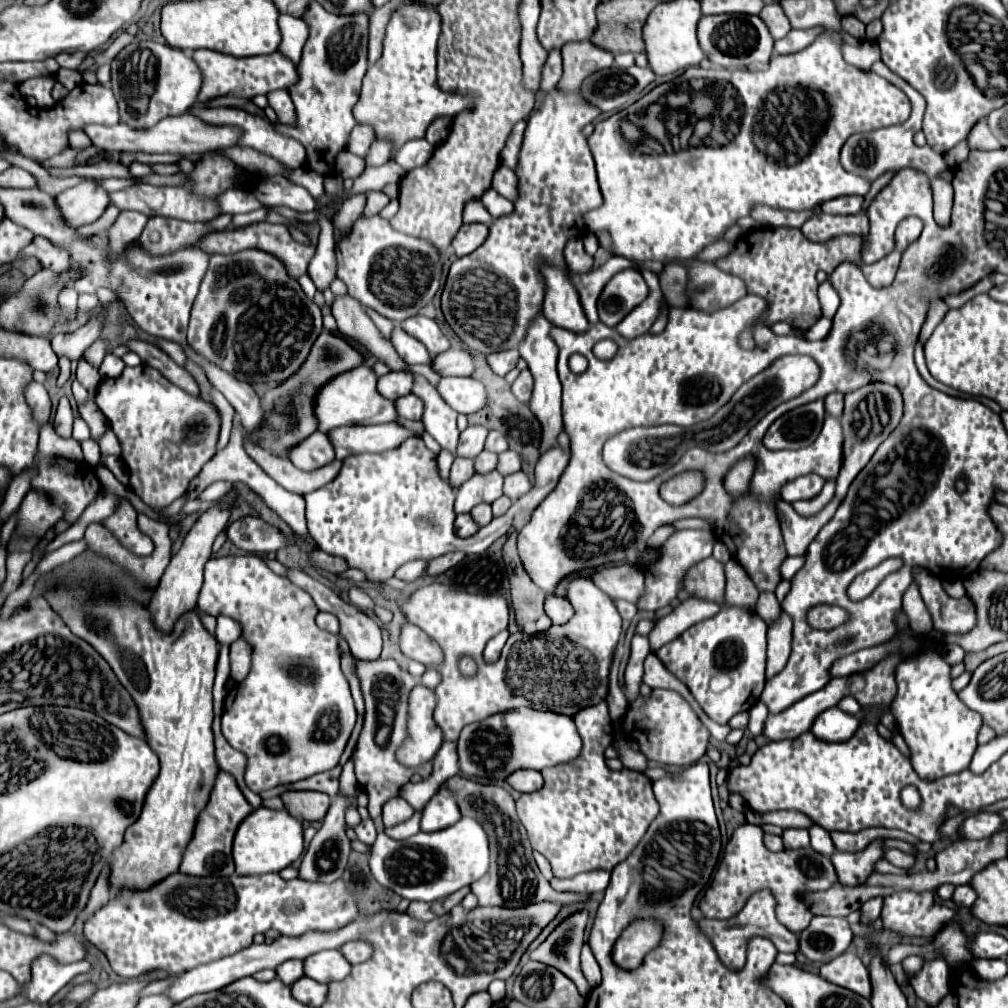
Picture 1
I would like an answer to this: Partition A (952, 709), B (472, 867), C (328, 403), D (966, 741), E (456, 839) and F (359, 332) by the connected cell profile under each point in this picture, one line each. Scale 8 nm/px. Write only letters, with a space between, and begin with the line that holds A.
A D
B E
C
F

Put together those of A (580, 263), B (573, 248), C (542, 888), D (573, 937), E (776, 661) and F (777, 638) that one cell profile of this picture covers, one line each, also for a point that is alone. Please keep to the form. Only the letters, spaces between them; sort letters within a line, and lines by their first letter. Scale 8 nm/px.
A B
C
D
E F

